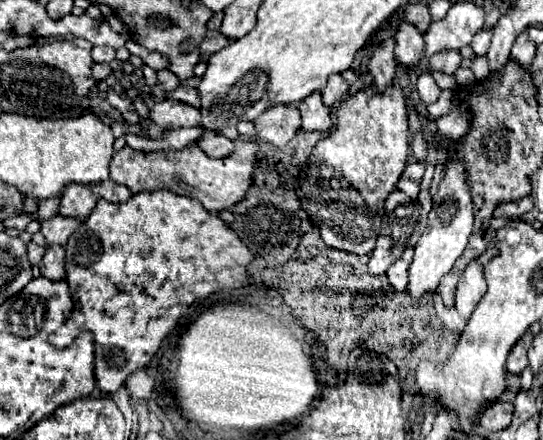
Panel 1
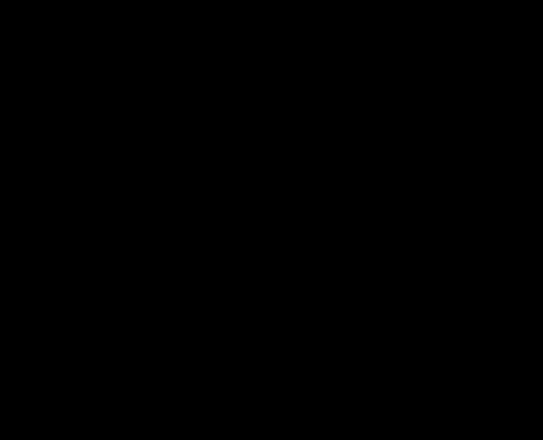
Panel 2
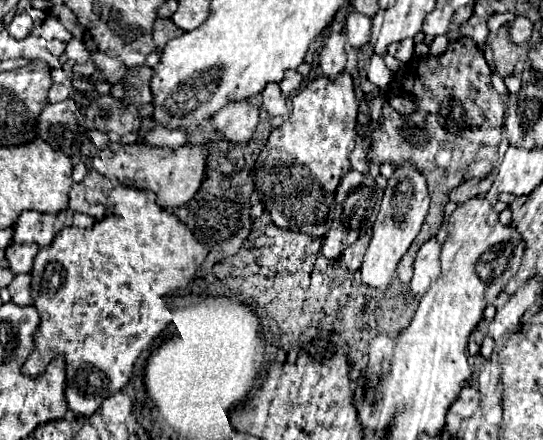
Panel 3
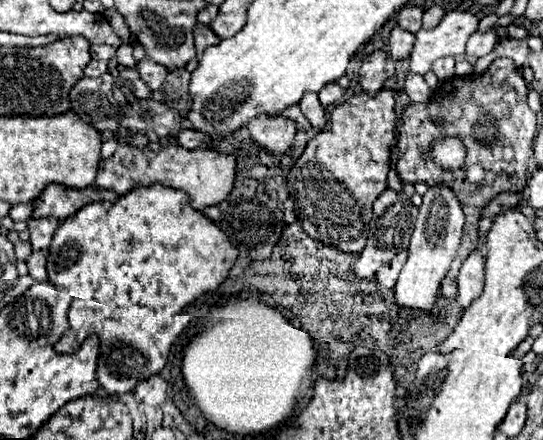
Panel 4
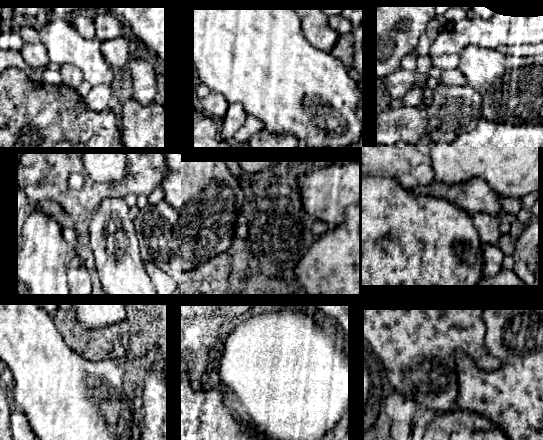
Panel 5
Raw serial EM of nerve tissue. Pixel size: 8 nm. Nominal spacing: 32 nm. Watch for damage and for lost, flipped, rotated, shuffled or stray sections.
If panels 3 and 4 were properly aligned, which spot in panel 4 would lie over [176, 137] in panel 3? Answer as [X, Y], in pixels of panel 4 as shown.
[214, 139]

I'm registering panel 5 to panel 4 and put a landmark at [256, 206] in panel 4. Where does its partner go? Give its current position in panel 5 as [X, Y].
[274, 223]

